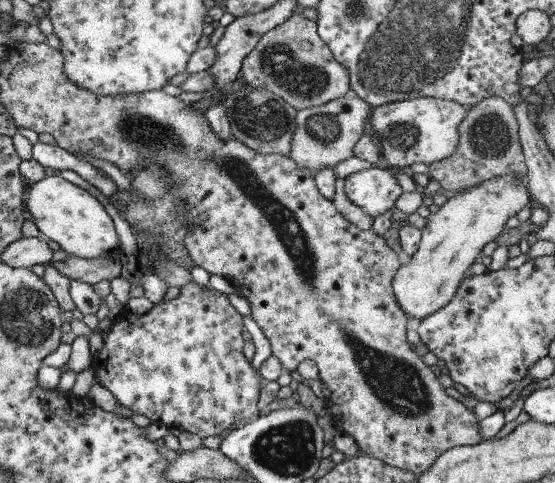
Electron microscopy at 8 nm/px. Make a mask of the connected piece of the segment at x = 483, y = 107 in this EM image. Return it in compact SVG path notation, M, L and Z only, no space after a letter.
M489 97L467 108L467 114L457 128L459 138L455 152L439 162L426 165L428 178L437 181L440 192L445 195L457 194L479 186L485 180L507 174L515 174L519 180L523 180L526 166L521 154L517 120L511 107L499 97Z

